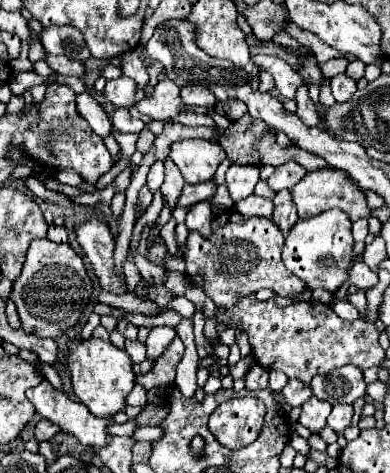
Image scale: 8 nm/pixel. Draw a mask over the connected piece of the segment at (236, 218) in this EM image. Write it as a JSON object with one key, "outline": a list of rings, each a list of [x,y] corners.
{"outline":[[[223,212],[213,218],[213,234],[209,238],[197,232],[189,234],[185,256],[187,274],[217,306],[225,308],[231,308],[237,296],[247,296],[261,288],[271,288],[279,296],[295,298],[305,290],[305,284],[283,266],[283,240],[281,230],[269,218],[243,218],[237,212]]]}

